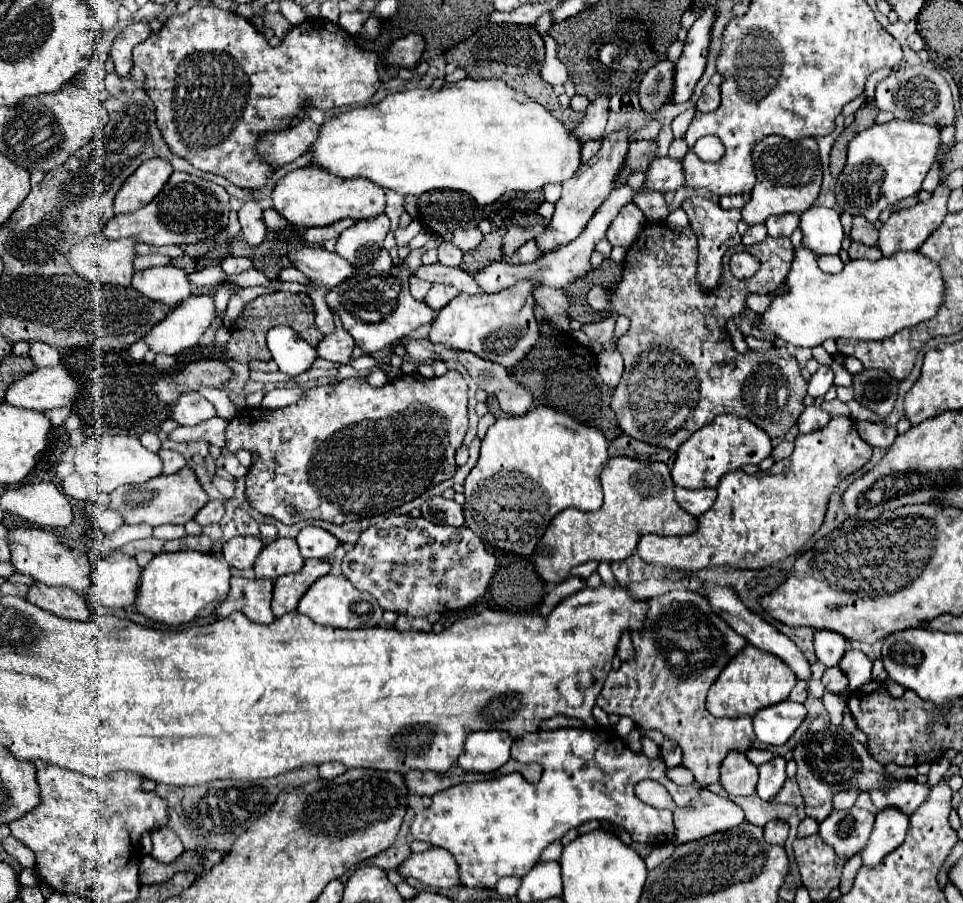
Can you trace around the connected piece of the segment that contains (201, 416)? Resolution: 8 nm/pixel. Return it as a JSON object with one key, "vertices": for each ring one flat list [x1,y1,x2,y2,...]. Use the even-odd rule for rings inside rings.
{"vertices":[[191,392,191,394,183,394,173,406,171,406,171,418,175,422,179,422,181,426,195,426,203,420,209,420,217,416,213,404,203,398,201,394,197,392]]}

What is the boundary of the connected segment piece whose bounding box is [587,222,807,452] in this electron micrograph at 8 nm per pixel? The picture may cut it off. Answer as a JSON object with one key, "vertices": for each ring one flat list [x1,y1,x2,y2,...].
{"vertices":[[645,222,639,232,635,244,627,250,625,266,621,280,613,288,593,286,587,294,587,304,603,312,603,304,609,304,609,310,615,310,631,320,627,334,623,334,617,342,617,350,625,358,625,372,621,376,619,386,615,388,611,408,617,416,623,432,635,440,663,446,671,452,677,448,699,428,709,424,715,416,725,412,735,412,739,416,749,418,755,426,765,430,771,438,785,436,789,428,797,422,801,412,805,410,803,398,807,394,807,382,801,376,801,368,797,360,785,348,771,348,767,352,747,350,739,354,731,340,725,338,725,324,729,318,741,316,747,310,745,298,749,294,769,294,773,292,789,274,793,262,793,244,789,238,771,238,767,236,763,242,753,246,737,246,729,250,723,262,729,262,731,254,745,250,749,254,757,254,761,260,761,268,749,280,739,280,731,272,723,274,719,290,703,292,697,288,695,270,697,270,697,238,691,228,671,230,663,222]]}

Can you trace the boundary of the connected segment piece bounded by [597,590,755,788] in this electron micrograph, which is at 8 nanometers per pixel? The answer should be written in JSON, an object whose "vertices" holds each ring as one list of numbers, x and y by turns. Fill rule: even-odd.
{"vertices":[[677,590,663,596,655,596,649,602,649,614,643,630,631,632,637,656,621,664,619,670,609,672,605,686,597,698,599,708,607,714,629,716,643,730,659,730,665,738,673,740,683,750,683,766,695,776,695,782,703,788,719,780,719,766,729,752,747,752,755,740,751,716,739,718,715,718,705,710,705,696,711,684,717,680,719,672,729,664,729,660,747,644,721,616,713,614,707,600,689,590]]}

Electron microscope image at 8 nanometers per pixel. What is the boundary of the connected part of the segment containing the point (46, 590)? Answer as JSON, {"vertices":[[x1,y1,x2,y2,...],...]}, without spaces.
{"vertices":[[35,582,27,594,27,600,61,618,87,620,91,616,91,610,85,598,65,586,45,586,45,584]]}

